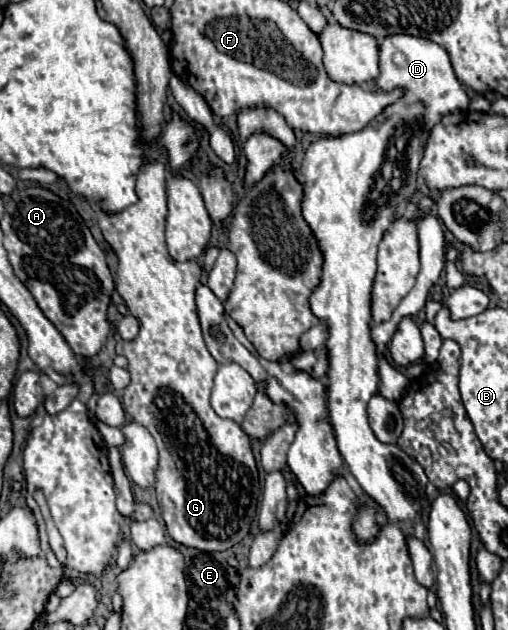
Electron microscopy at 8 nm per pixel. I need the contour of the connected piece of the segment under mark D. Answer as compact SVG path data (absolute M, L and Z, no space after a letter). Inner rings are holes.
M397 34L397 36L385 36L379 42L379 76L375 80L377 92L391 92L395 88L401 88L403 94L389 104L377 118L373 118L367 128L361 132L351 132L343 136L321 136L319 140L311 142L311 146L305 150L305 158L301 168L297 170L297 178L305 184L305 196L303 196L303 218L311 226L325 262L323 262L323 276L321 284L315 288L313 296L309 298L311 310L317 318L329 324L329 338L327 338L327 350L329 350L329 416L335 428L335 438L339 452L345 460L347 470L355 476L361 490L385 512L385 516L391 522L399 522L407 528L413 528L417 514L425 508L425 486L427 476L423 468L409 458L401 448L383 444L375 438L373 430L367 422L367 404L371 396L377 392L375 384L371 384L371 372L377 372L377 356L375 346L371 342L369 334L369 322L371 322L371 286L377 270L377 246L391 226L391 222L401 216L399 206L405 206L415 188L417 188L417 166L423 156L425 140L429 138L429 132L441 116L449 112L465 112L469 106L469 98L465 90L461 88L453 66L449 62L449 54L439 44L409 36L409 34ZM389 158L389 176L383 172Z

